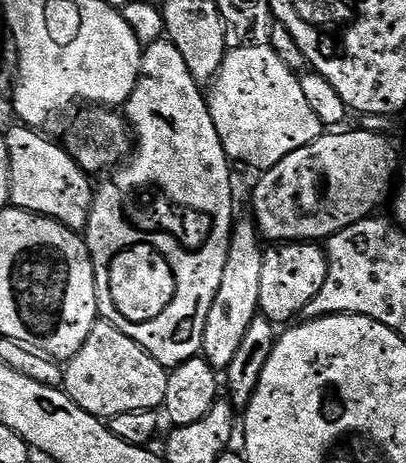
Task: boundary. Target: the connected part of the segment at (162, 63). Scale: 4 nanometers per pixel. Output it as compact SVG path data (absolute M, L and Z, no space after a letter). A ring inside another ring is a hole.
M160 40L144 46L141 56L141 72L129 100L125 103L125 117L137 139L137 149L118 168L112 169L103 183L98 183L95 199L89 212L89 220L85 231L87 251L93 260L95 287L97 288L97 304L102 321L113 324L125 336L137 340L153 360L162 366L174 368L182 362L196 357L203 349L205 336L205 320L209 316L209 308L213 308L213 300L217 296L217 288L221 288L221 275L225 272L225 256L229 256L229 240L231 227L236 221L235 194L231 191L231 167L221 144L221 136L214 127L210 116L208 99L201 91L200 83L193 80L181 52L172 42ZM125 244L157 244L161 250L169 254L169 260L177 274L177 296L173 306L155 322L147 322L143 326L127 324L113 308L107 292L107 260L113 252L123 248Z

